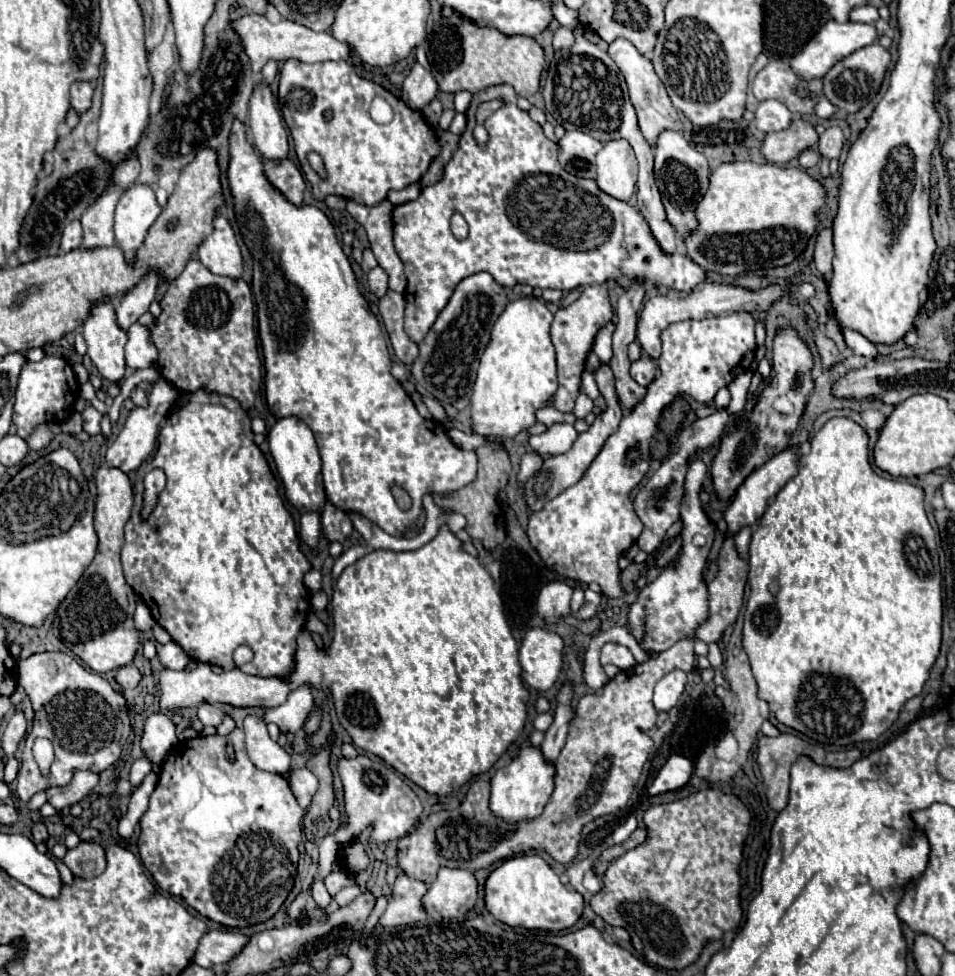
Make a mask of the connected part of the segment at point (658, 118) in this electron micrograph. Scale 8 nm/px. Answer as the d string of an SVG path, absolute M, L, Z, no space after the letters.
M623 37L615 39L615 41L609 45L607 53L611 55L611 59L615 61L615 65L617 65L619 71L621 71L621 75L623 75L625 81L627 81L629 97L631 97L631 103L633 103L633 107L635 107L635 111L637 111L639 127L641 127L641 133L645 135L645 139L647 139L651 145L655 145L655 139L657 139L657 135L659 135L661 131L665 131L665 129L681 131L679 113L677 113L677 109L673 107L673 103L671 103L667 91L665 91L661 79L657 77L657 73L655 73L655 69L653 69L653 63L651 63L647 57L643 57L643 55L635 49L635 45L631 45L631 41L627 41L627 39L623 39Z

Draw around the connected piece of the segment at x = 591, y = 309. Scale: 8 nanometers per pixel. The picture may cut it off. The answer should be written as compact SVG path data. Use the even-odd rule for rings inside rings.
M611 283L601 285L589 285L581 293L581 297L571 303L569 307L563 307L555 313L553 325L551 325L551 341L557 353L557 377L559 377L559 389L551 397L551 407L559 409L561 413L569 413L575 405L575 399L579 395L581 385L581 373L585 371L585 359L593 347L593 339L597 331L607 325L613 317L611 303L609 303L609 287Z

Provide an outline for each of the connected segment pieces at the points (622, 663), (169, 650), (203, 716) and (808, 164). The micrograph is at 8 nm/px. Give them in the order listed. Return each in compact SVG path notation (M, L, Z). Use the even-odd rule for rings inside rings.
M605 643L601 647L601 665L607 665L607 663L613 663L617 667L633 667L635 659L627 647L617 643Z
M169 641L169 643L161 645L157 657L159 657L163 667L173 669L173 671L183 671L187 667L187 663L189 663L187 653L175 641Z
M203 703L203 705L197 707L197 717L201 719L203 725L213 725L213 727L217 727L217 725L221 723L221 719L223 719L223 711L221 711L221 707L217 707L217 705Z
M807 149L799 156L799 163L804 169L814 167L819 163L819 154L812 149ZM817 156L817 161L816 161Z

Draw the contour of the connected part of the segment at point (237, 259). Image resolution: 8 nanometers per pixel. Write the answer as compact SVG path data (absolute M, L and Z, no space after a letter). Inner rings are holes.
M215 211L213 217L213 233L203 239L197 255L211 273L229 277L241 277L243 273L243 259L235 233L219 211Z

